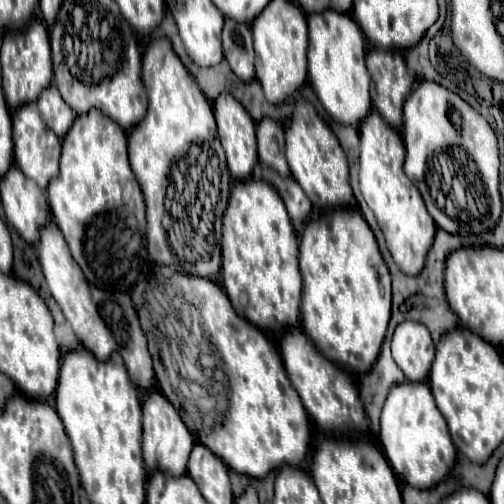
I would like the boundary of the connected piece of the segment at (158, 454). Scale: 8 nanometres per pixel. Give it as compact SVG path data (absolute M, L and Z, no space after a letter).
M158 391L150 393L148 399L142 403L142 425L144 425L142 455L144 455L146 467L150 471L172 473L174 477L184 475L190 451L194 447L194 437L182 423L178 411L170 405L170 401L162 393L158 393Z

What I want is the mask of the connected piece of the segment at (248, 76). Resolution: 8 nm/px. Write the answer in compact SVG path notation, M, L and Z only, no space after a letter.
M226 19L222 29L222 45L224 57L234 75L238 75L238 79L244 83L250 83L254 79L254 49L250 27Z

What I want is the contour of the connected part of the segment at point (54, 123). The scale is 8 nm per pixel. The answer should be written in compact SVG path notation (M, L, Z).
M54 83L42 91L36 105L38 105L40 117L44 117L44 123L48 125L48 129L52 129L62 139L64 133L68 133L68 129L72 127L76 113L64 103L64 99L60 97L60 91L56 89Z

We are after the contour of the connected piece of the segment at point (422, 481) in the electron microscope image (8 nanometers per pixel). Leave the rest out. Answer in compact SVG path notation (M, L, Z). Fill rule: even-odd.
M406 381L390 389L380 413L380 443L398 479L416 489L432 489L444 481L457 461L446 421L436 409L436 401L432 401L432 391L426 383Z

